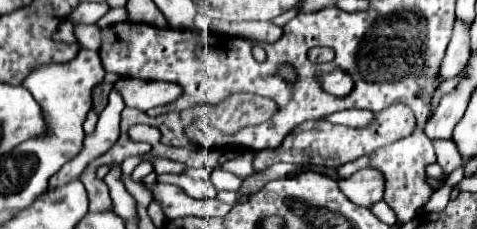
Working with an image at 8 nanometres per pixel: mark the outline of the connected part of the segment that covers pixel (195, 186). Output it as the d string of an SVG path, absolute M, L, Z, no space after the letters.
M159 175L157 181L177 185L193 199L213 199L217 195L217 189L209 179L191 179L187 175Z

